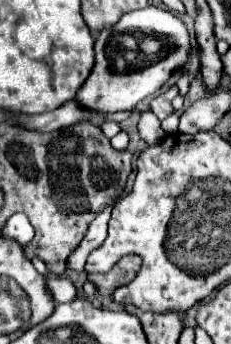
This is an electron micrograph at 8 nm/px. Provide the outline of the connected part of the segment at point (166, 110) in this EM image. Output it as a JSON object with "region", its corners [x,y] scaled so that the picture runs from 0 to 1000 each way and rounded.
{"region":[[[753,247],[727,265],[693,270],[675,285],[662,285],[649,297],[649,317],[675,328],[688,346],[714,346],[753,323],[740,305],[749,288],[771,276],[771,256]]]}

